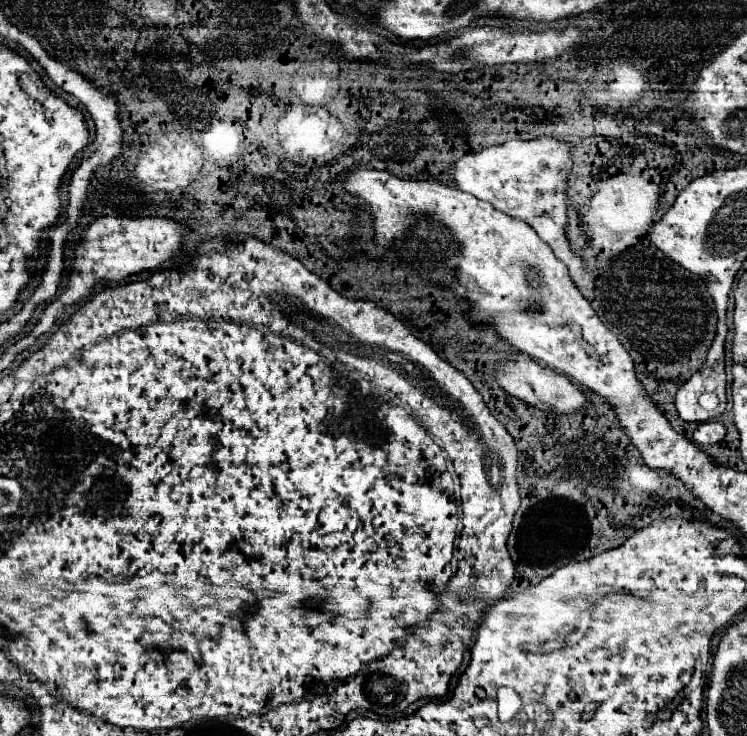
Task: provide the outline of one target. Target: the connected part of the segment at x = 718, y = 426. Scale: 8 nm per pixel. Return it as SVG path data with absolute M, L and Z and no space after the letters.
M709 421L709 423L699 423L693 431L693 441L697 445L713 445L723 441L727 435L727 429L723 423L717 421Z

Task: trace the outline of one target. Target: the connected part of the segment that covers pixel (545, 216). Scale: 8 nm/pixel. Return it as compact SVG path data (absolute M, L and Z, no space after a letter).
M539 137L533 141L507 141L503 145L491 145L483 151L469 153L459 161L449 165L449 175L453 177L457 189L475 195L477 199L489 201L495 209L523 219L529 223L539 237L555 251L555 255L569 267L573 281L581 293L593 297L593 277L583 267L581 257L569 247L565 237L567 225L567 175L571 169L569 145L553 137Z

